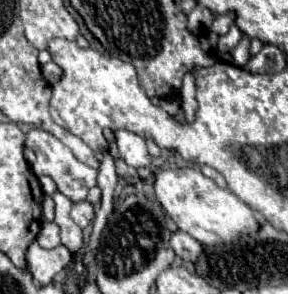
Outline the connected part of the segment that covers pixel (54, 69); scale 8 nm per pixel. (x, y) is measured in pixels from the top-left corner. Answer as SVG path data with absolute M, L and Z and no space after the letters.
M49 62L43 66L43 78L49 82L49 84L55 84L59 78L61 78L61 68L55 64L55 62Z

